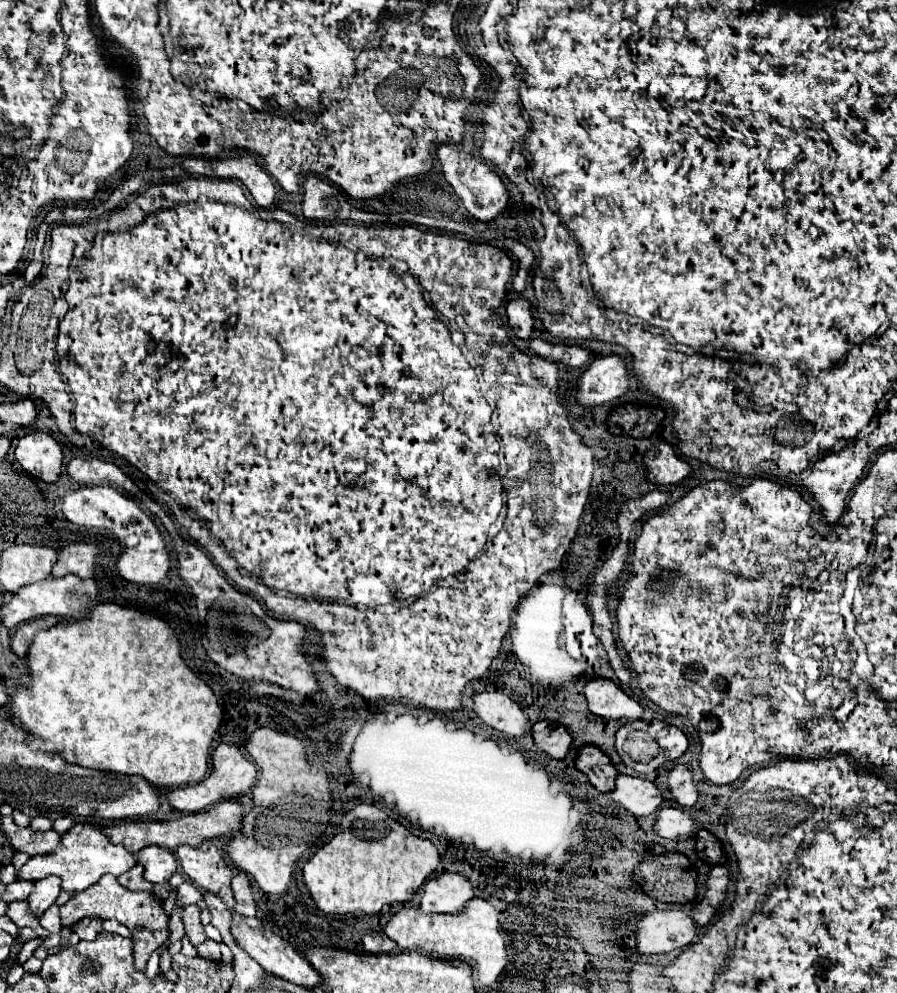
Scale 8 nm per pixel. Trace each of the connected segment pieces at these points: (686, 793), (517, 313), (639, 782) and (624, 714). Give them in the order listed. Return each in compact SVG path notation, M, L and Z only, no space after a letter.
M675 765L675 769L669 773L667 783L669 783L673 799L679 805L693 807L697 803L699 791L697 791L697 785L693 781L693 773L689 771L687 765Z
M511 299L507 303L507 319L509 327L519 339L531 339L533 335L533 307L527 299Z
M619 775L617 789L609 793L609 799L625 807L635 817L655 815L667 801L665 791L661 787L643 777L633 777L633 775Z
M591 679L583 689L589 709L605 719L641 719L643 707L611 679Z

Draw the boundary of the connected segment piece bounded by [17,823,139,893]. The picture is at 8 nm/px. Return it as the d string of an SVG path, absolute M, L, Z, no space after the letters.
M77 823L61 837L61 843L51 853L31 857L17 875L19 875L19 879L27 879L27 881L37 881L37 879L43 879L49 875L57 875L57 877L61 877L61 887L65 891L79 893L85 887L97 883L103 875L107 875L107 873L121 875L121 873L129 871L131 867L135 867L137 863L139 863L137 855L129 853L121 845L111 843L111 839L105 835L101 825Z

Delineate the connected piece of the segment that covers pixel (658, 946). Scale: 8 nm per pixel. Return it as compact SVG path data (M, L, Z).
M685 909L653 911L639 919L637 949L641 953L671 953L697 939L697 923Z

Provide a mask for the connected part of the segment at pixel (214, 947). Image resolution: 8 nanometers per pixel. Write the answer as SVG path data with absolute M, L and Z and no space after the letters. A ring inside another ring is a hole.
M207 939L205 943L201 943L201 945L197 947L197 951L199 951L201 957L207 957L207 959L211 959L211 961L219 961L219 959L221 959L219 943L213 941L213 939Z

